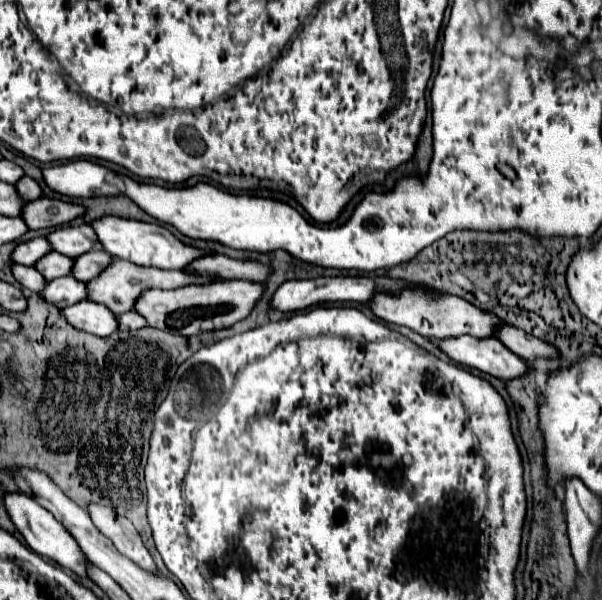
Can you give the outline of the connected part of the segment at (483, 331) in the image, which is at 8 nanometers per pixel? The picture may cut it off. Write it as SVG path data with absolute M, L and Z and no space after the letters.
M404 290L398 298L394 298L386 292L380 292L368 306L372 308L372 312L378 318L382 318L386 322L408 326L422 336L438 338L438 340L456 338L456 336L464 336L464 334L474 336L474 338L490 338L504 324L498 316L494 316L486 310L480 310L480 308L472 306L470 302L466 302L458 296L452 296L452 294L446 294L444 298L430 298L416 290Z

